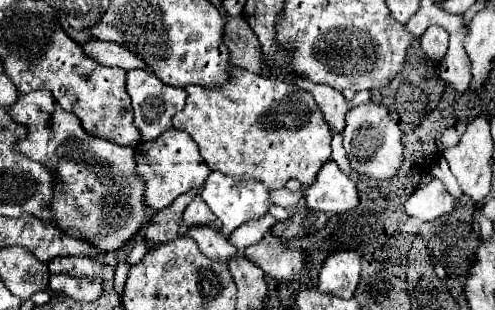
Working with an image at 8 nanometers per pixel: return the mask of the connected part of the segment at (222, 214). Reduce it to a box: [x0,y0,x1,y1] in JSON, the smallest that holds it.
[200,171,270,237]

